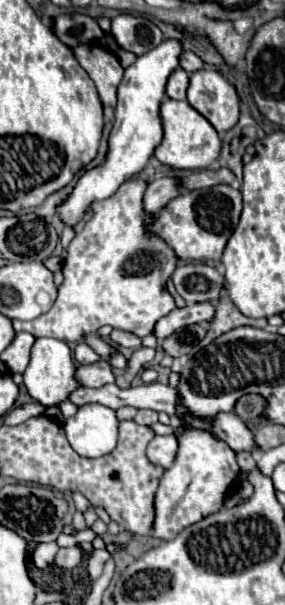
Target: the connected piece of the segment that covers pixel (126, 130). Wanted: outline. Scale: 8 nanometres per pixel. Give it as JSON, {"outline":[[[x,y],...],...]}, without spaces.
{"outline":[[[167,39],[161,45],[157,45],[153,51],[137,57],[137,61],[125,69],[125,77],[119,85],[117,95],[117,109],[115,109],[115,123],[109,137],[109,155],[107,161],[101,167],[89,169],[79,181],[73,191],[73,195],[59,207],[59,215],[67,225],[75,225],[89,209],[89,203],[95,199],[107,199],[113,195],[119,185],[139,173],[149,157],[153,155],[153,149],[157,143],[161,143],[161,117],[159,117],[159,105],[161,97],[165,95],[165,83],[167,77],[177,69],[181,55],[181,43]]]}

